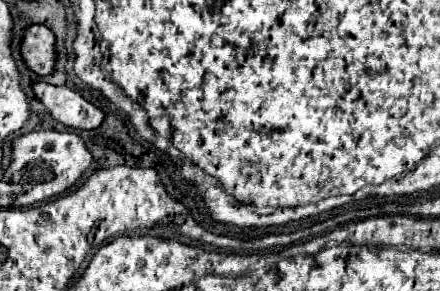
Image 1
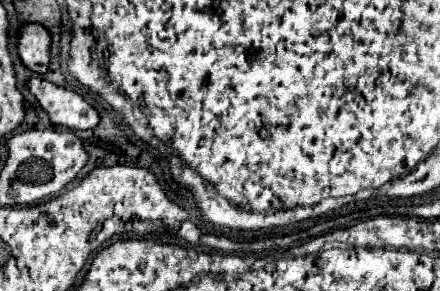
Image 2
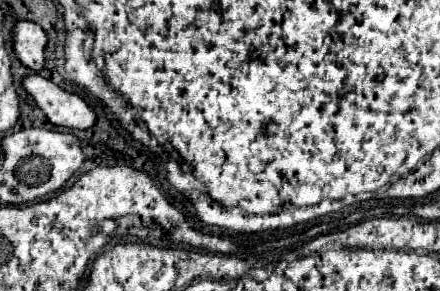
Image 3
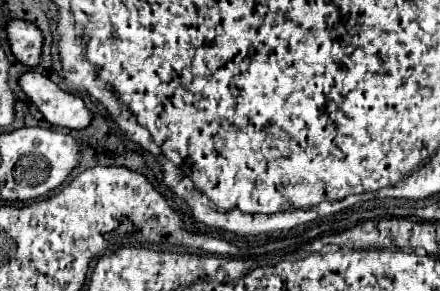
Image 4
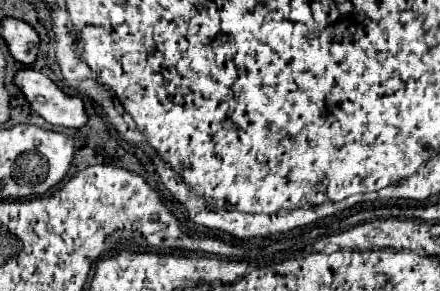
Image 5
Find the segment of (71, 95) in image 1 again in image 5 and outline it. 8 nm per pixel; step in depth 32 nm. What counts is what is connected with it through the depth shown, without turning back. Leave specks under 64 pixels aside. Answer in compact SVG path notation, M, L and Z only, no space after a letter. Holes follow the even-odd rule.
M32 68L16 74L16 86L24 92L34 112L46 122L66 128L82 128L88 122L84 102L76 96L64 94L48 76Z

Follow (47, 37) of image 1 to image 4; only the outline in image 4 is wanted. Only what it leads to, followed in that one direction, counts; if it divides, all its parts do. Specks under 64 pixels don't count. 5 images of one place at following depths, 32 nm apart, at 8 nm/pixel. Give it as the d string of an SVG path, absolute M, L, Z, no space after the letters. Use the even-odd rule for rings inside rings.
M12 20L8 24L8 40L14 56L28 68L36 68L42 62L44 34L40 28L26 20Z

